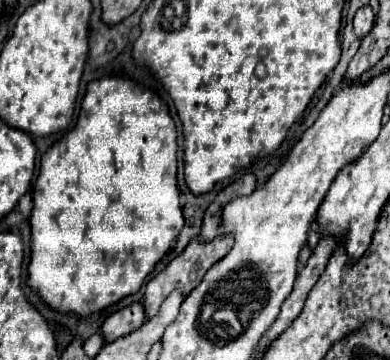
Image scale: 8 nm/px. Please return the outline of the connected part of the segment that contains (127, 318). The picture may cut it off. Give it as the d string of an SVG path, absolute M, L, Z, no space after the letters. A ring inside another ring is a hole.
M134 303L134 305L126 307L126 309L120 309L120 311L112 313L104 321L100 333L102 333L104 343L112 343L112 341L116 341L116 339L120 339L124 335L130 335L142 323L144 323L144 309L142 309L140 303Z

